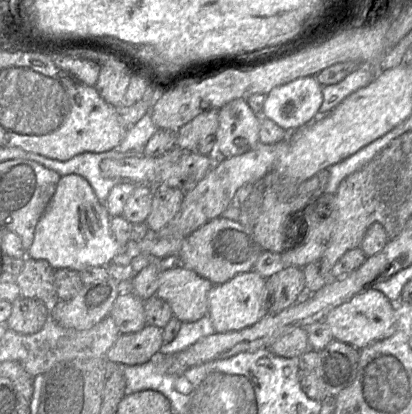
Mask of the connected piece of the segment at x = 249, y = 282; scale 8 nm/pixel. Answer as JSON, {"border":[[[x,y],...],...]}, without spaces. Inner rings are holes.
{"border":[[[256,271],[240,273],[229,281],[213,285],[208,293],[208,315],[216,332],[239,331],[265,316],[265,282]]]}

